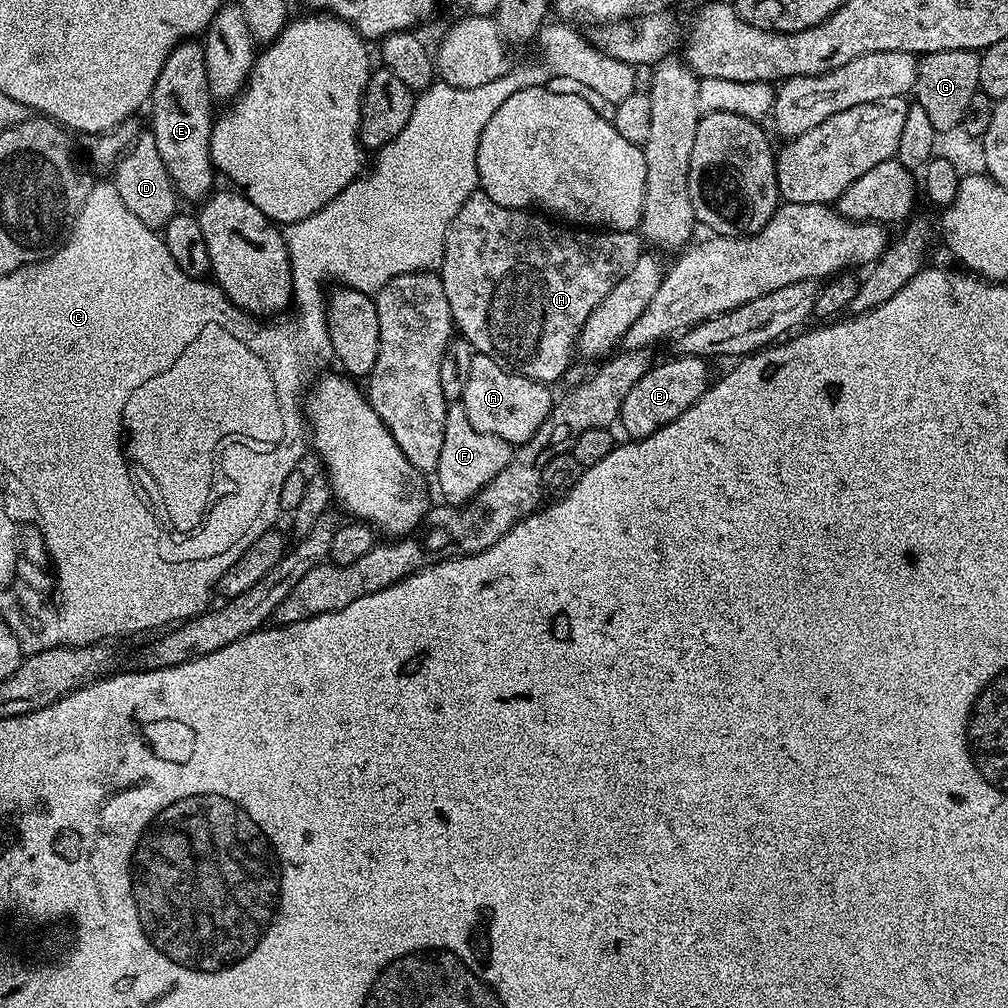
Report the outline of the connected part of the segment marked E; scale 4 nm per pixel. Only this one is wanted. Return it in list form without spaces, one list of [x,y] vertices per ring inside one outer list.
[[[195,39],[177,44],[164,59],[162,74],[154,82],[150,97],[152,125],[150,131],[156,139],[162,166],[170,174],[170,182],[176,188],[181,201],[200,202],[213,191],[212,176],[212,125],[214,123],[214,101],[208,89],[206,58],[203,43]]]

